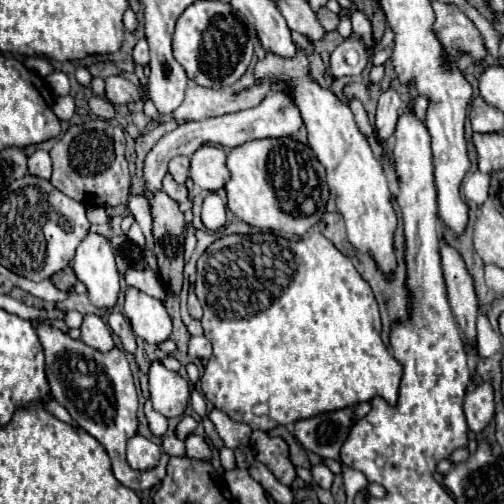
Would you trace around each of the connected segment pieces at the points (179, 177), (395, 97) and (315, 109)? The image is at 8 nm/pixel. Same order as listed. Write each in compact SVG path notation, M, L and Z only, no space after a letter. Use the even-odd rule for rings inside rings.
M175 156L169 162L169 174L173 176L175 182L185 184L189 178L189 158L187 156Z
M389 88L381 94L379 106L377 106L377 116L375 116L375 130L377 130L377 136L381 142L385 142L393 134L401 106L403 106L403 100L395 88Z
M303 50L297 52L295 58L279 58L267 52L267 56L255 65L255 78L258 82L270 79L285 80L293 92L293 98L301 110L303 124L307 128L309 146L315 152L317 160L327 170L327 184L331 190L331 198L337 204L337 210L345 218L349 242L359 250L367 252L367 256L375 256L379 260L379 268L383 272L391 272L395 268L395 230L397 230L397 214L391 202L391 192L387 186L387 178L383 166L373 156L367 138L355 126L353 114L345 102L341 102L327 88L321 88L317 82L307 78L309 62Z

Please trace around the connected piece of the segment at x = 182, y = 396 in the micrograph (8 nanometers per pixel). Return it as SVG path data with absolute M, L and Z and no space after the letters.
M159 360L149 366L149 398L153 408L167 416L181 416L189 404L189 384L177 374L167 370Z

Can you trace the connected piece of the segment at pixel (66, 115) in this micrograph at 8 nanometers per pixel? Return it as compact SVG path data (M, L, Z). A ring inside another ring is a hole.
M61 96L57 98L57 104L53 106L53 112L57 114L59 120L69 120L75 114L75 102L71 96Z

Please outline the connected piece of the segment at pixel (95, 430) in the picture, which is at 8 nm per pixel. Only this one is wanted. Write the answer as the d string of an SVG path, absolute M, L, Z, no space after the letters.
M39 324L37 334L45 350L45 372L51 384L51 396L69 410L69 414L75 418L75 422L83 430L87 430L91 436L95 436L105 446L113 462L113 474L123 486L135 492L155 488L166 475L166 467L170 458L168 454L162 453L158 465L147 472L133 470L126 460L128 437L137 433L139 422L137 392L135 392L133 376L131 376L125 354L117 348L113 348L107 354L93 350L81 340L73 340L71 336L55 330L51 324Z

